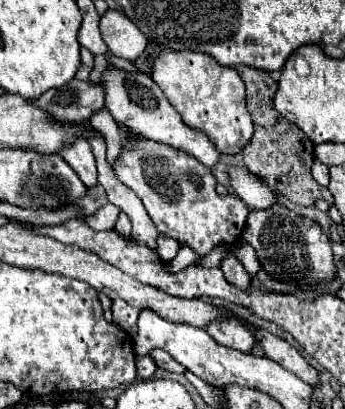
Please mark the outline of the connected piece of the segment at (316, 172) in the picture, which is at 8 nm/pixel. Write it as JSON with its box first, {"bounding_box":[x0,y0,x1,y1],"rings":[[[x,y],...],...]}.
{"bounding_box":[313,161,329,185],"rings":[[[315,161],[313,163],[313,177],[321,185],[329,185],[329,167],[323,165],[323,163],[319,163],[319,161]]]}

